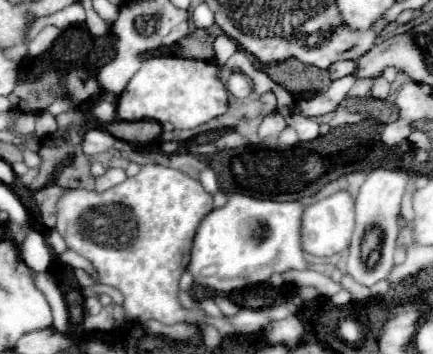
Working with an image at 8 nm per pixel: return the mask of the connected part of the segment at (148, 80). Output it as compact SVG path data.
M160 55L145 58L136 75L130 79L118 101L118 119L152 119L158 123L168 121L176 129L194 129L214 117L224 115L226 109L228 89L218 79L218 69L214 63L176 55Z

